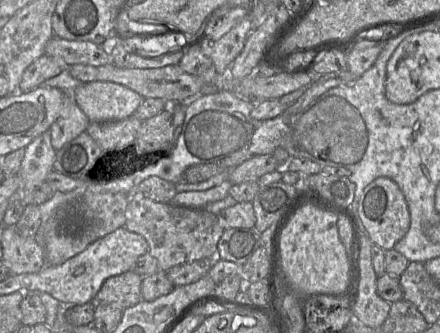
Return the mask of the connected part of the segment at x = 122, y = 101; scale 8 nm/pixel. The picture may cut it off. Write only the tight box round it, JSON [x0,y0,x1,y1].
[73,82,144,122]

